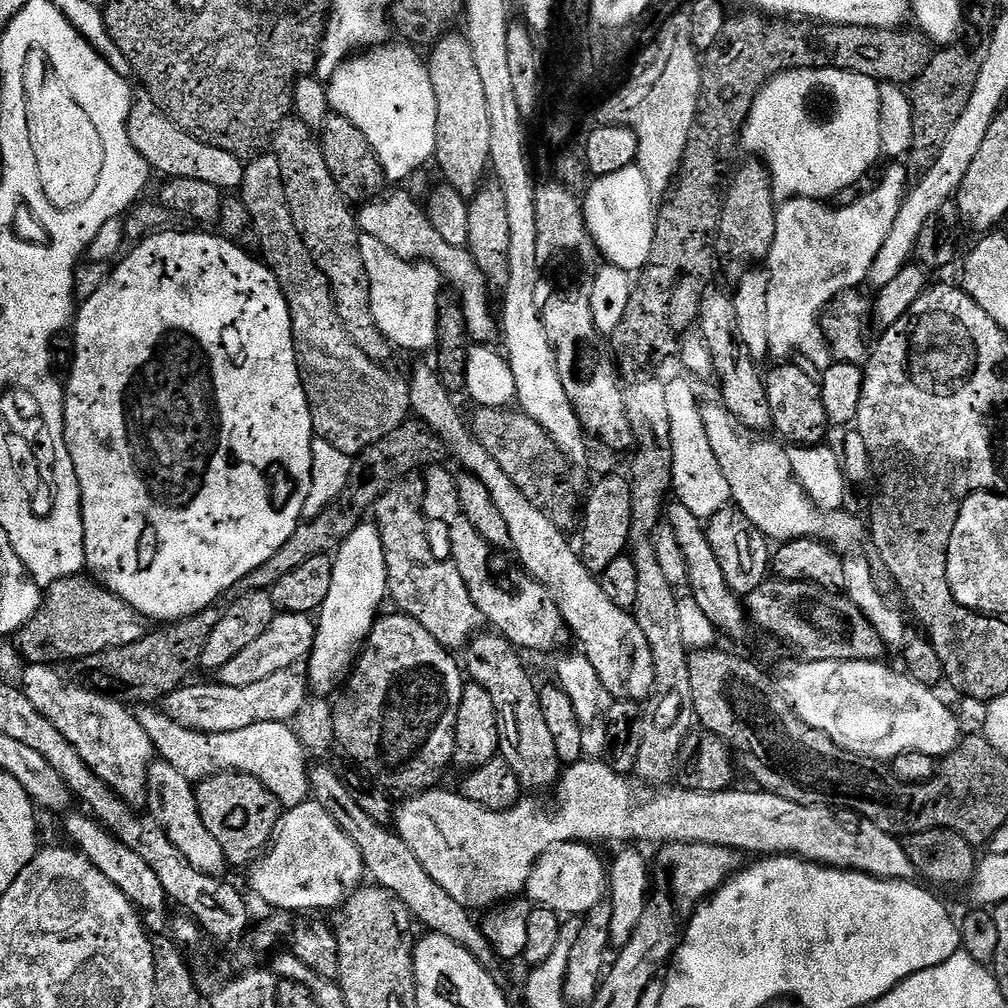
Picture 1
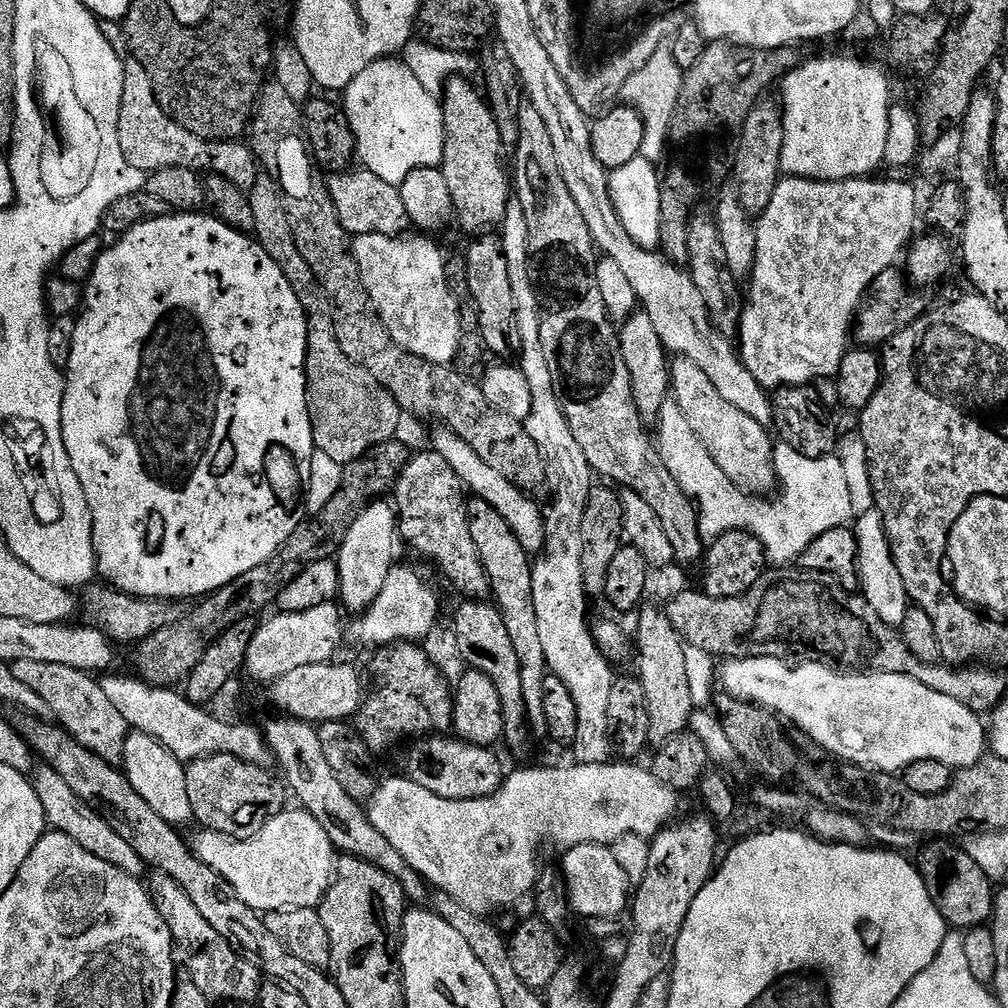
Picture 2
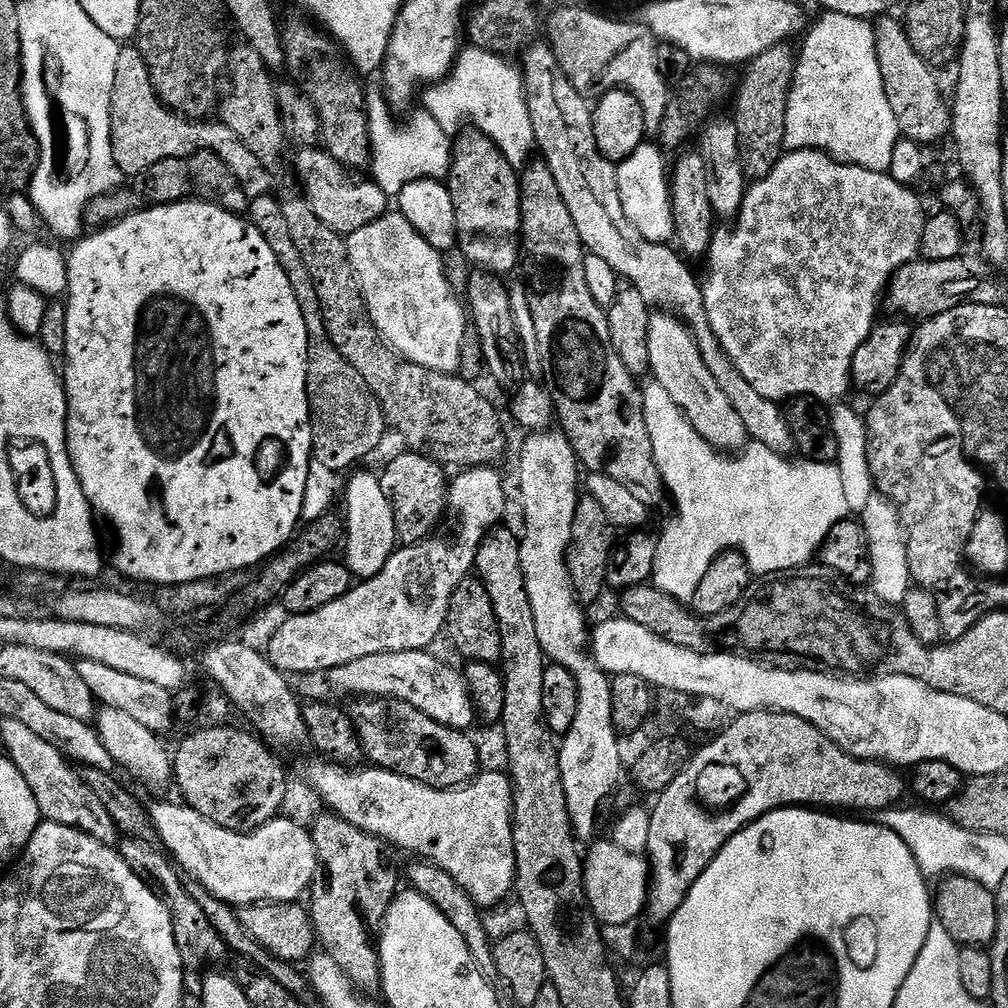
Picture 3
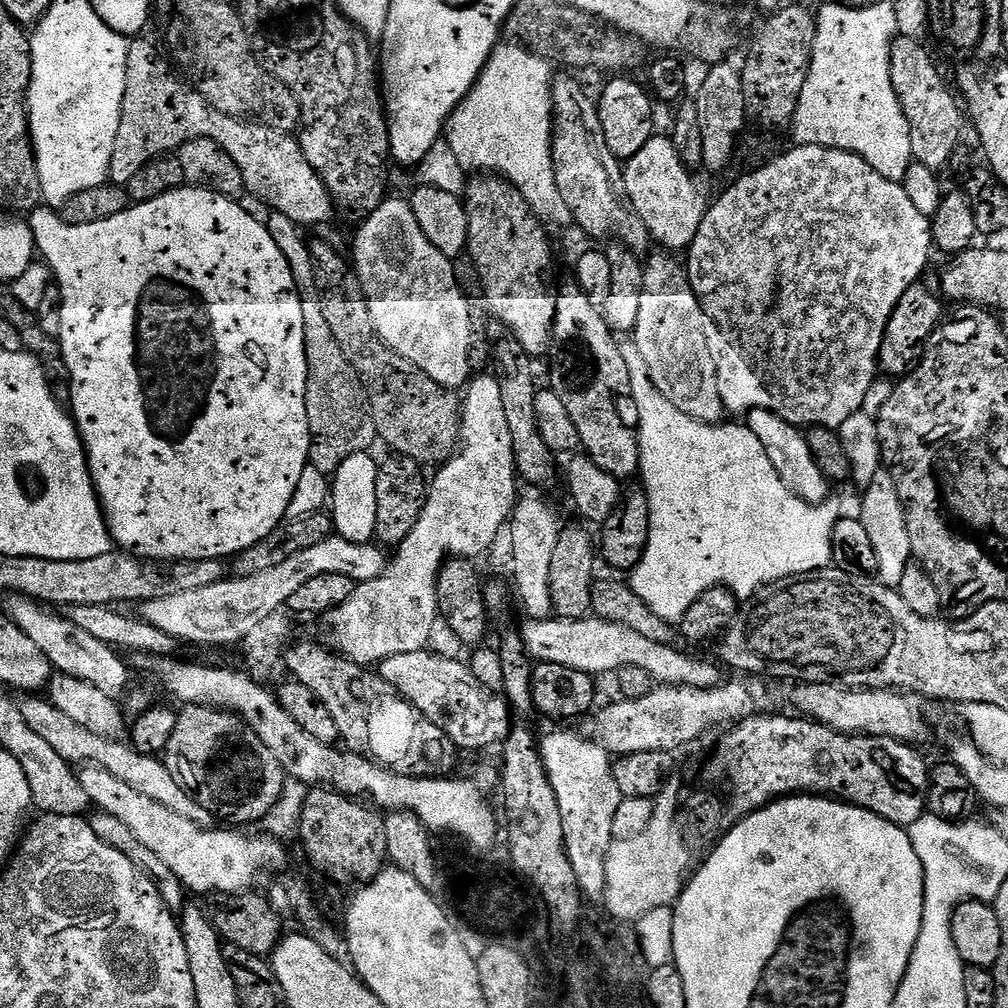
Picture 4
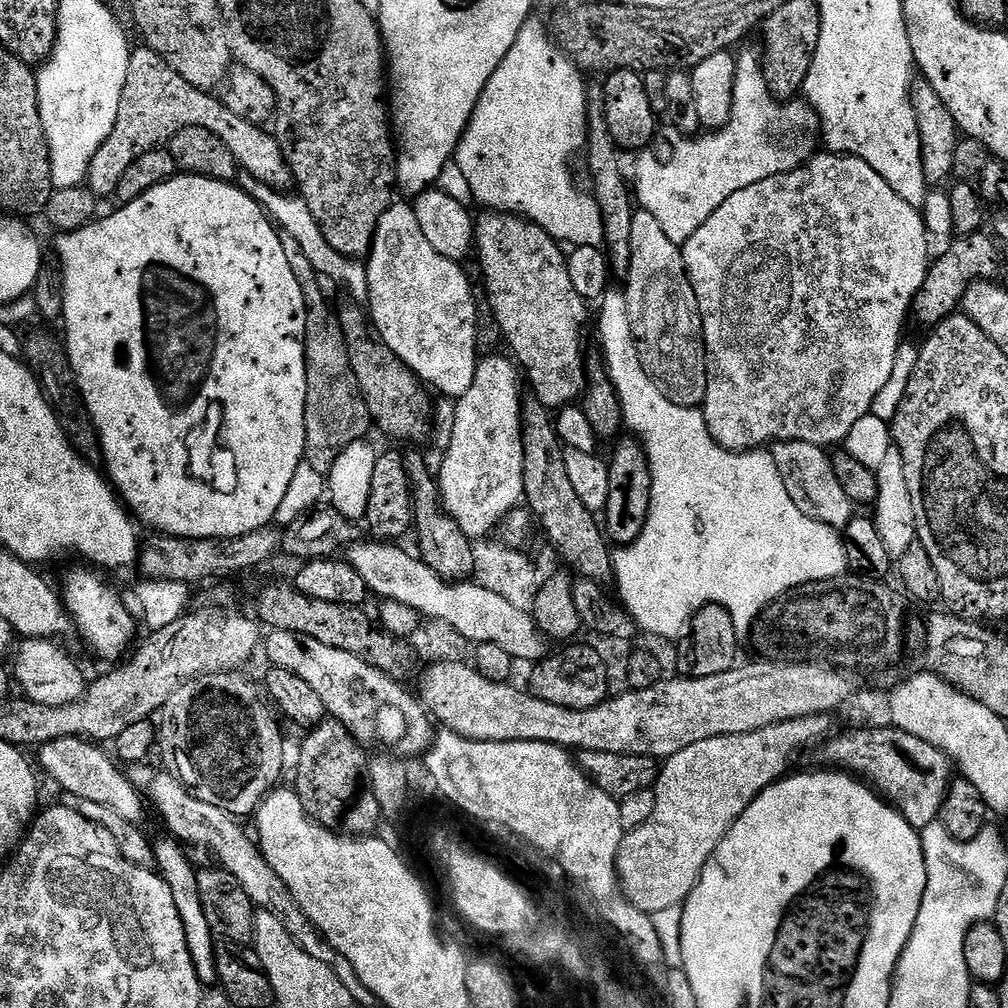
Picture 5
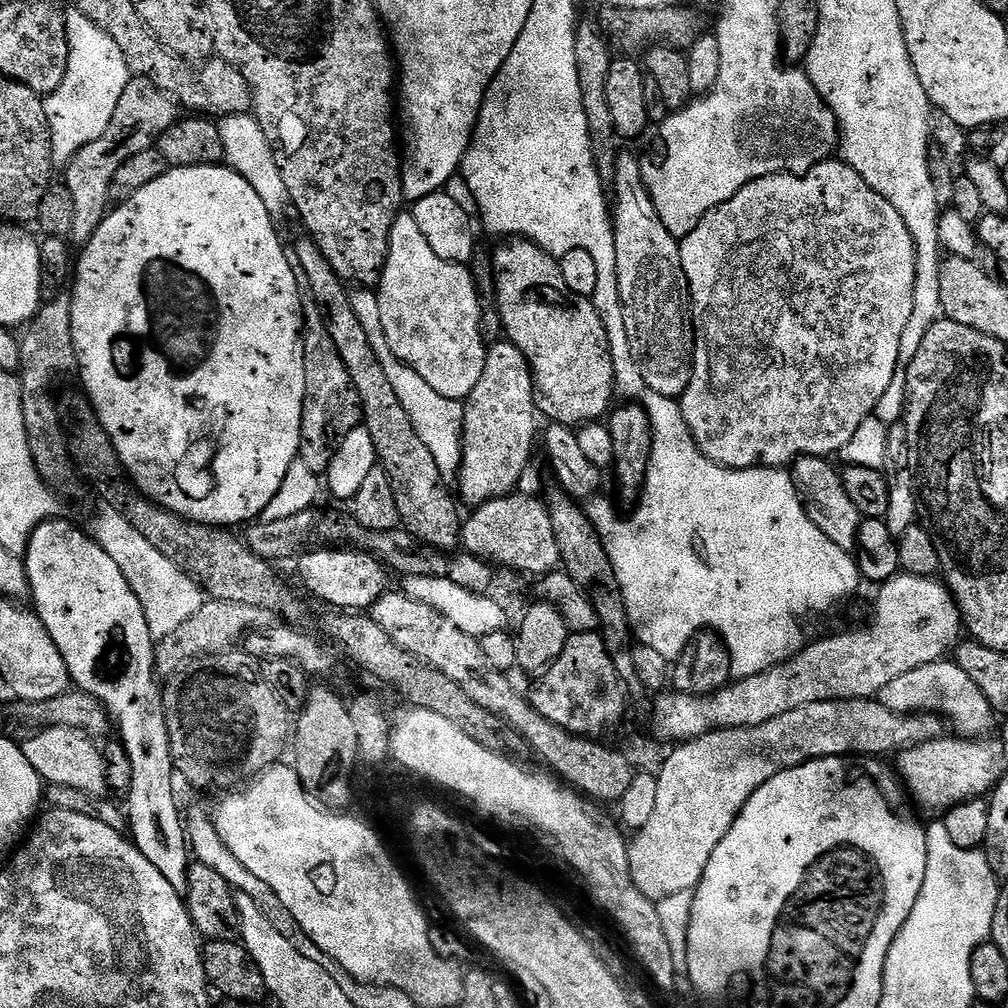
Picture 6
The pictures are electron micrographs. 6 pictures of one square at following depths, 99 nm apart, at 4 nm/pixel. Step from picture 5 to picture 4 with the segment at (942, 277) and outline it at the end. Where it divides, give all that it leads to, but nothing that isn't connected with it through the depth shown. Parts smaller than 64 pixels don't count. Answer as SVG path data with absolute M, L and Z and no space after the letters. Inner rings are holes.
M917 282L910 286L910 290L906 290L906 294L902 294L902 298L898 298L898 306L894 306L894 314L890 314L890 322L886 326L880 347L878 368L885 377L903 378L917 368L928 340L945 319L945 301L938 295L937 289L932 288L927 288L924 282Z

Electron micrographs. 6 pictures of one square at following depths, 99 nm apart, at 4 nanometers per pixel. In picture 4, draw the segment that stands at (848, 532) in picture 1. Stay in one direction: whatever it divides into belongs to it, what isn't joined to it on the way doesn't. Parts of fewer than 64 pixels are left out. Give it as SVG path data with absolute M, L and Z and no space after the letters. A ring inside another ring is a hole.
M649 255L644 269L642 282L642 303L638 310L638 322L634 329L634 339L638 350L650 369L650 378L682 414L690 414L690 418L701 420L707 424L718 424L725 419L726 413L722 394L718 394L718 370L714 370L714 358L710 355L710 346L706 338L708 319L704 317L702 306L694 294L692 284L688 280L685 265L675 260L675 255Z

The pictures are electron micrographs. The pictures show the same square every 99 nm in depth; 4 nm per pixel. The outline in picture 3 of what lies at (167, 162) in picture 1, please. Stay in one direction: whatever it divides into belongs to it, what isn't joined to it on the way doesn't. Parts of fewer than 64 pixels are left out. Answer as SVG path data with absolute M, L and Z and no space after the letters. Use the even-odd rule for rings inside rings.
M121 47L118 58L118 74L114 78L112 95L112 140L113 158L118 170L128 178L134 178L146 166L162 162L162 158L182 158L187 160L195 152L213 152L234 170L234 178L242 182L249 198L269 195L272 184L269 169L254 158L254 154L238 138L238 134L227 128L223 122L197 122L187 119L178 112L167 108L152 85L152 75L139 47Z

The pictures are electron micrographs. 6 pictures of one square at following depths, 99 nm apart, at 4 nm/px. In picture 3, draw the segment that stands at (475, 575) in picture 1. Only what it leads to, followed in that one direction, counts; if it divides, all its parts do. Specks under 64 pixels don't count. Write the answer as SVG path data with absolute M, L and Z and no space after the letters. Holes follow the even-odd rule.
M404 450L401 456L396 456L384 472L379 473L382 494L390 504L394 516L396 538L401 545L419 544L429 539L436 528L436 523L446 512L446 493L450 487L449 477L444 477L445 469L437 460L423 456L411 450Z

